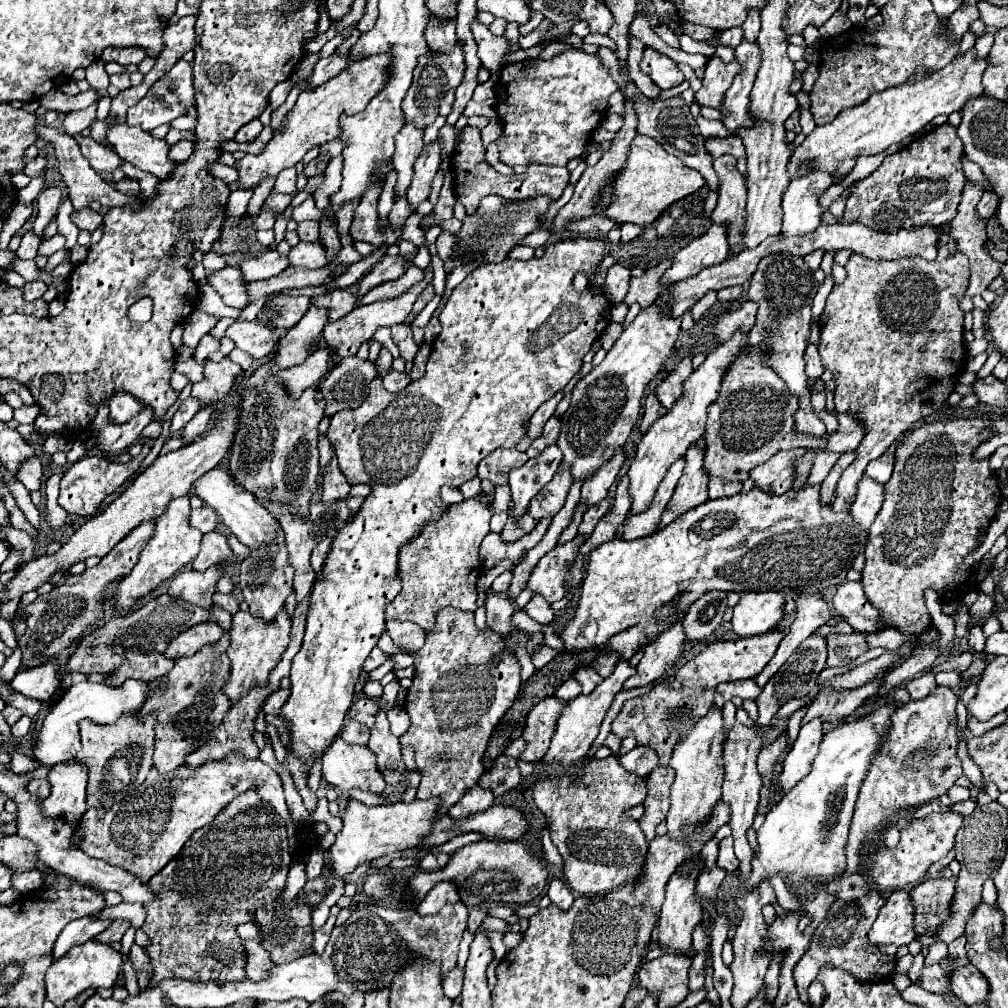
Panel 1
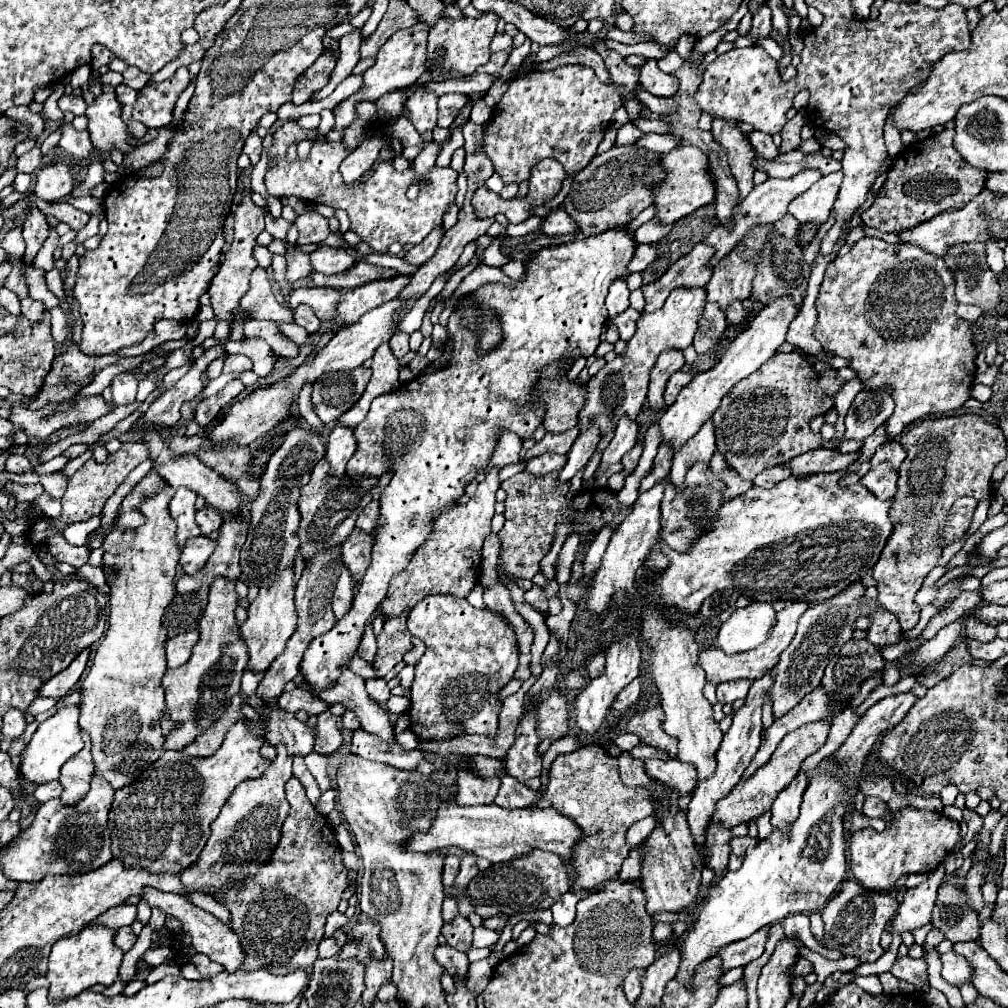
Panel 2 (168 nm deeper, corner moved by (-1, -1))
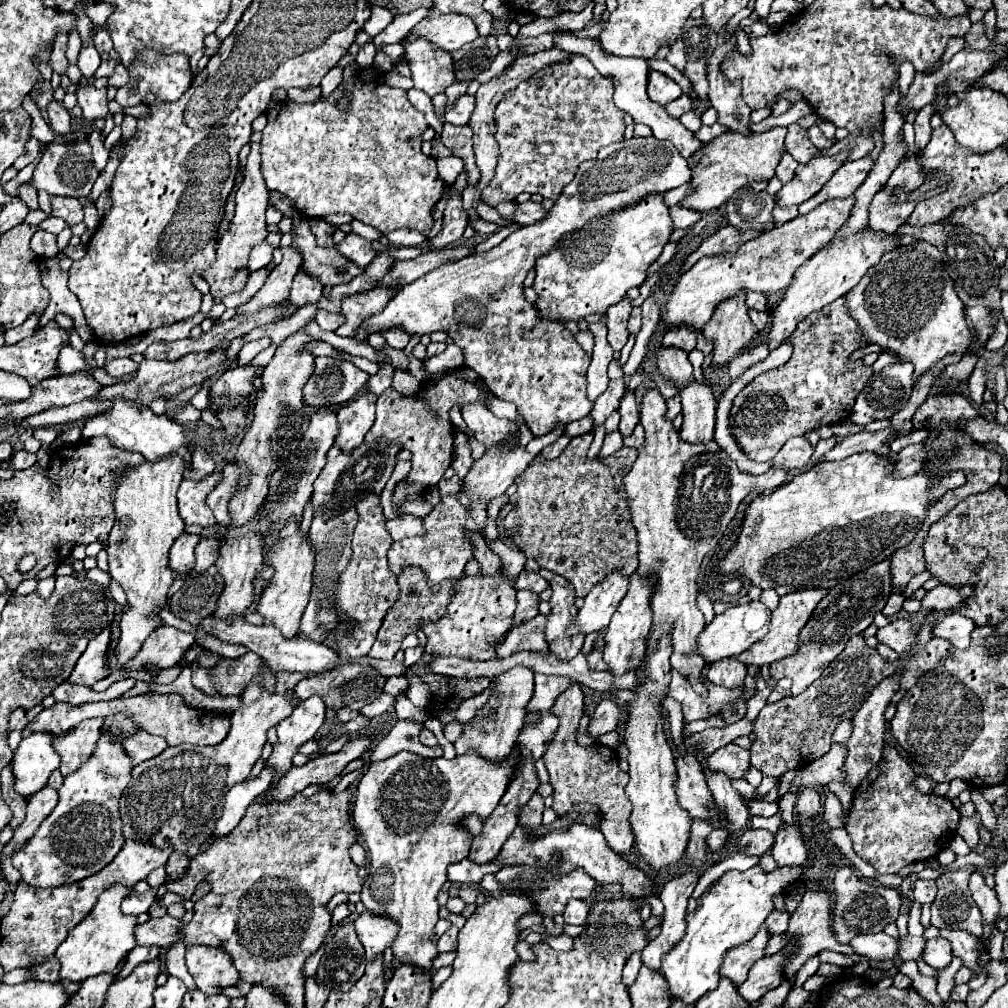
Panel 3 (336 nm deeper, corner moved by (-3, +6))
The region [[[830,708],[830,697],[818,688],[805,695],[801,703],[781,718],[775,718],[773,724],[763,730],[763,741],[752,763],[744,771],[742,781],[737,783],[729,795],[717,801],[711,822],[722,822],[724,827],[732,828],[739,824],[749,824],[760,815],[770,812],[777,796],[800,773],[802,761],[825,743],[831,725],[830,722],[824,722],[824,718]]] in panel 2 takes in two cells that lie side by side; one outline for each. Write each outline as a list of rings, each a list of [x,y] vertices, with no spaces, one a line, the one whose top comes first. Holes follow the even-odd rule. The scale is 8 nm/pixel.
[[[818,688],[805,695],[801,703],[798,703],[781,718],[775,718],[773,724],[767,730],[763,730],[763,741],[754,755],[752,763],[744,771],[742,780],[748,779],[750,775],[754,774],[754,771],[757,771],[758,767],[769,762],[770,755],[773,755],[785,735],[808,723],[824,720],[830,708],[830,697],[826,696],[825,691]]]
[[[816,721],[785,735],[776,751],[770,755],[769,762],[758,767],[748,779],[737,783],[729,795],[717,801],[711,822],[722,822],[724,827],[732,828],[739,824],[749,824],[760,815],[770,812],[777,796],[792,783],[797,773],[800,773],[802,761],[823,746],[830,727],[830,722]]]

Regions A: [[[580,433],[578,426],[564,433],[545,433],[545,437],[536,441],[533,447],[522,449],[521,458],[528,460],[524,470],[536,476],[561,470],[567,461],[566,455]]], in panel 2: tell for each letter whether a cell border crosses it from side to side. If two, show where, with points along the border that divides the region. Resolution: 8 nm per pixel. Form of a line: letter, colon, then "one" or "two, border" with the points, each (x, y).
A: two, border (565, 455), (547, 451), (537, 454), (528, 460)

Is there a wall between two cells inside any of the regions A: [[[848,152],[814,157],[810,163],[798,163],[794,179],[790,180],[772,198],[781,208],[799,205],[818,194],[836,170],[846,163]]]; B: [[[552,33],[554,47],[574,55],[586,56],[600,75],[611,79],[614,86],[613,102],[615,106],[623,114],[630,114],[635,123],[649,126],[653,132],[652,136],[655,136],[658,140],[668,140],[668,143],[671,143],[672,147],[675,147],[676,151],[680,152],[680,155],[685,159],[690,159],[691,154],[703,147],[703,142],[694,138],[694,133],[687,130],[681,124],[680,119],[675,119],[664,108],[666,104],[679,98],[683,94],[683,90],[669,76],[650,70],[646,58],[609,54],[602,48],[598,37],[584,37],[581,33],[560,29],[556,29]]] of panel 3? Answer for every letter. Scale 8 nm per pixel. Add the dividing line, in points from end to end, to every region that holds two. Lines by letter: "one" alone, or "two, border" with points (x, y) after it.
A: one
B: two, border (650, 70), (647, 74), (647, 95), (650, 99), (664, 106)

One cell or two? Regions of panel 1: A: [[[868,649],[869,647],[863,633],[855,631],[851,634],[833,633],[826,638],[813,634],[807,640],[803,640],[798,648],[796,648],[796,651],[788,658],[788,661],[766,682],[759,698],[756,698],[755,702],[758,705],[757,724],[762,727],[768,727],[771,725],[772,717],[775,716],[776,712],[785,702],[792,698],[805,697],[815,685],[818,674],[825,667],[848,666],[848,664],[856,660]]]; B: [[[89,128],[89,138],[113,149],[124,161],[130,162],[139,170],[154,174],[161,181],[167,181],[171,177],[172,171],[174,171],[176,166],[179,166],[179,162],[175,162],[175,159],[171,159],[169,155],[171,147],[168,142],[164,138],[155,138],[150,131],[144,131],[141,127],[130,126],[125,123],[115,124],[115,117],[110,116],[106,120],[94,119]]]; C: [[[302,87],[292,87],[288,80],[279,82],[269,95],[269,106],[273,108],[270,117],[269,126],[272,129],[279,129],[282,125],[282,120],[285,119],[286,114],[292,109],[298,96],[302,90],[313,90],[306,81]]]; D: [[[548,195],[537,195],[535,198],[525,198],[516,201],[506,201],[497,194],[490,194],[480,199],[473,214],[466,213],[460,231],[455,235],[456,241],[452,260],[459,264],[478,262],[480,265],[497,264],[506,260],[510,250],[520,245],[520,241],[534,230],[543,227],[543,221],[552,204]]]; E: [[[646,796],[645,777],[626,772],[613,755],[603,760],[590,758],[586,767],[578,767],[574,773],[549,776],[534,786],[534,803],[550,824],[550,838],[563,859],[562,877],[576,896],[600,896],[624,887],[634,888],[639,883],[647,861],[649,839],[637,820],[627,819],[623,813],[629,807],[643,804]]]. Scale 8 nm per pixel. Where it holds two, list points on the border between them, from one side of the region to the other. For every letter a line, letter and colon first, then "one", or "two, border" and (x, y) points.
A: two, border (826, 638), (826, 652), (826, 666)
B: two, border (108, 118), (111, 124), (105, 133), (105, 139), (109, 146)
C: two, border (292, 88), (283, 102), (273, 109)
D: one
E: one

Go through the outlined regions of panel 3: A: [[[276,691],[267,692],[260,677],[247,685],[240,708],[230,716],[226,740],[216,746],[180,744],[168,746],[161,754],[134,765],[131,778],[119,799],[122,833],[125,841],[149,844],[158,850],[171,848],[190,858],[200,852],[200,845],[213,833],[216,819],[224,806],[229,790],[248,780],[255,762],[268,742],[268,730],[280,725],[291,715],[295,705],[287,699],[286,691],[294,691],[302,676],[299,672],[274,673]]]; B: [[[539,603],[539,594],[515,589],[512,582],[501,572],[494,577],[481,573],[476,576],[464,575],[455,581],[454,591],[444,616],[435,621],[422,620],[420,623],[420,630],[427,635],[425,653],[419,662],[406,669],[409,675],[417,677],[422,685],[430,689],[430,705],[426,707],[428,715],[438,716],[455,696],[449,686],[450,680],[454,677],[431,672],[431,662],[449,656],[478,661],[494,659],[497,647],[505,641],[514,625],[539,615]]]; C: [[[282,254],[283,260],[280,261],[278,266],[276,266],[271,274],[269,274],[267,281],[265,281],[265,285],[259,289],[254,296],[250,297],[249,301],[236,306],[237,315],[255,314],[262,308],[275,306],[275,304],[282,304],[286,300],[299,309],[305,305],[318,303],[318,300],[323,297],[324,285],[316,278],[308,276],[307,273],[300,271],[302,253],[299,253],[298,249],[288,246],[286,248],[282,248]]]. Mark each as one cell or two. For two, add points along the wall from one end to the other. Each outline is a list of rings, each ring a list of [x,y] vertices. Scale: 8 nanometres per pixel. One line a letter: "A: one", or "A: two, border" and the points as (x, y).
A: one
B: two, border (517, 590), (513, 612), (514, 624)
C: two, border (299, 271), (292, 278), (288, 299)

